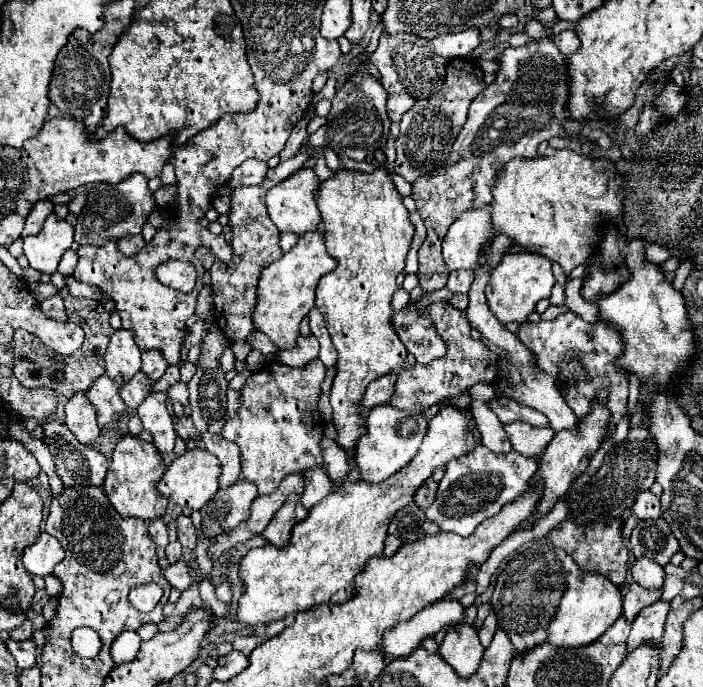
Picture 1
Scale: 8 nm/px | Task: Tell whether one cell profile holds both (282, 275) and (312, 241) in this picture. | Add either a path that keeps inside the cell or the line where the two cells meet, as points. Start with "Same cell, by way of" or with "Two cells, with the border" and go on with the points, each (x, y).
Same cell, by way of (300, 258)

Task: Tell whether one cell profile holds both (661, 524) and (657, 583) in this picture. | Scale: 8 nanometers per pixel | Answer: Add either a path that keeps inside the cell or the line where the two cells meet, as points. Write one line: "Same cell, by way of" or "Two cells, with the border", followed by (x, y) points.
Two cells, with the border (633, 559), (637, 560), (646, 557), (647, 559), (651, 559), (651, 561), (656, 561), (656, 564), (663, 566)

